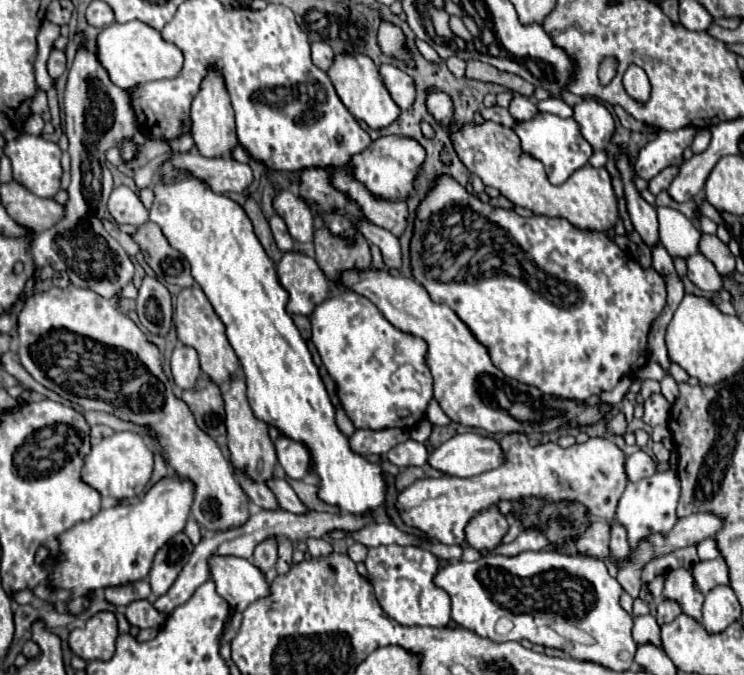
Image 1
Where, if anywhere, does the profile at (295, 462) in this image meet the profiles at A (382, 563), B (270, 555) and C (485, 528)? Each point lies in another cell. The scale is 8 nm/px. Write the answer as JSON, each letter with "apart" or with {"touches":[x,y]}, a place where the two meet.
{"A":"apart","B":"apart","C":"apart"}

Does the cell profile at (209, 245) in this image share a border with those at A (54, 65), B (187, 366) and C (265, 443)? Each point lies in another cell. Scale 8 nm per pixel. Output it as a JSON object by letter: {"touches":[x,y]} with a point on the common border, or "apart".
{"A":"apart","B":"apart","C":{"touches":[248,401]}}

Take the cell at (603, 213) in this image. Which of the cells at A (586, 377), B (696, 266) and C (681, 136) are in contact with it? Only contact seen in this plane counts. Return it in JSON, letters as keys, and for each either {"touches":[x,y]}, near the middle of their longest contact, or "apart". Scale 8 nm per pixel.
{"A":{"touches":[571,222]},"B":"apart","C":"apart"}

